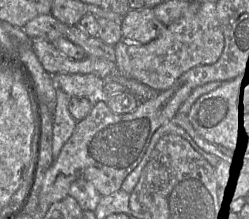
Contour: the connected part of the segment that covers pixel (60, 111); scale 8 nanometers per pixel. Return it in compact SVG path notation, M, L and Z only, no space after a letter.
M56 89L56 106L54 110L52 156L57 159L61 148L71 137L77 121L74 120L68 110L70 96L63 90Z

